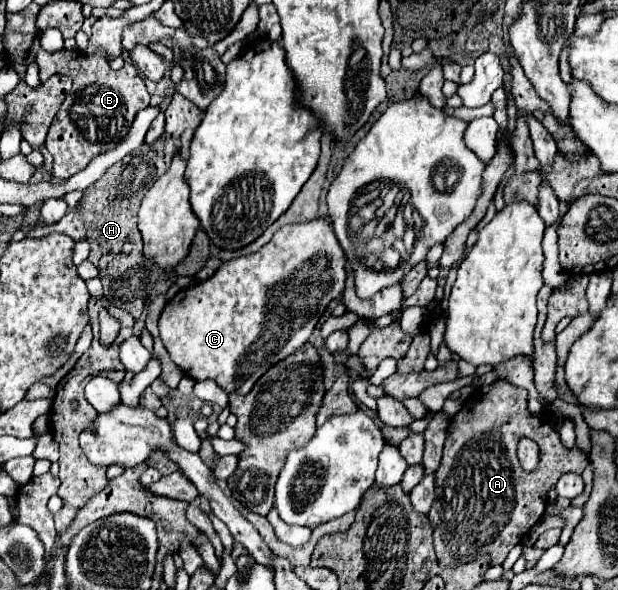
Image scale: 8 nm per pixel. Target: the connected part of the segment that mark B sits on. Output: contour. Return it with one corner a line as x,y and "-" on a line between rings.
40,49
36,55
41,82
55,73
68,75
74,81
70,97
60,105
46,139
48,151
54,157
54,177
58,179
72,177
90,163
90,157
118,145
118,141
126,137
126,129
130,129
136,113
150,105
150,95
138,69
132,63
126,63
120,71
112,71
102,55
102,51
96,51
86,57
80,51
68,49
56,53

